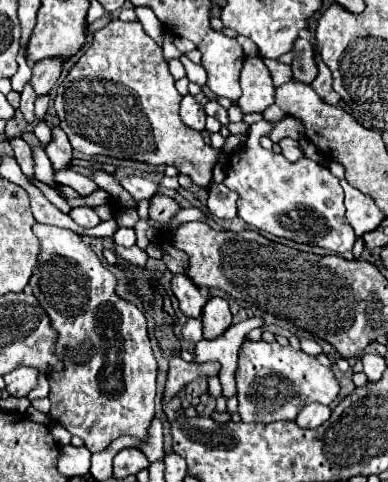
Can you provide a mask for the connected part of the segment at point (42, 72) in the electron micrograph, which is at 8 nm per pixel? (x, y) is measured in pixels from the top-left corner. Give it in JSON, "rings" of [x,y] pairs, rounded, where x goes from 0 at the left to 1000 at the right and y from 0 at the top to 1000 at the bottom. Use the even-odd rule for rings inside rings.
{"rings":[[[108,122],[103,131],[88,131],[82,147],[88,147],[88,156],[77,168],[82,168],[93,197],[119,197],[134,189],[139,172],[149,168],[160,131],[155,131],[155,122]]]}

